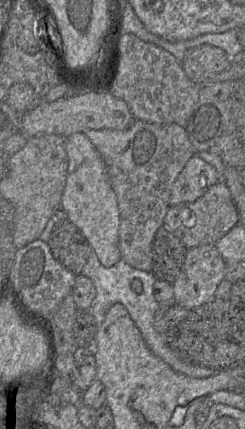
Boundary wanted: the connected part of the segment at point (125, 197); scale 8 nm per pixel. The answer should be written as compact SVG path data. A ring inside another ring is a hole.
M134 119L132 124L124 130L87 130L85 134L103 158L110 176L111 186L117 197L121 259L136 269L152 272L152 244L155 234L163 226L164 218L171 206L170 194L173 183L187 161L195 155L188 134L185 128L178 124L156 124L140 119Z

